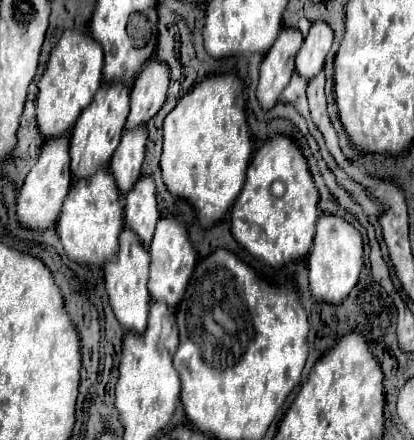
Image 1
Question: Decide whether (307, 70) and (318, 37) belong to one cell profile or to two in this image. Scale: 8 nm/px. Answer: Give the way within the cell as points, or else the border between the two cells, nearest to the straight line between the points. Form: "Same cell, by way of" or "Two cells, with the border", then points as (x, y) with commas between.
Same cell, by way of (310, 67)

